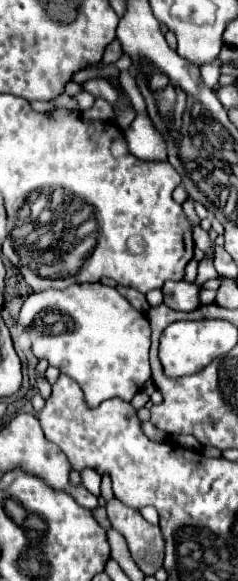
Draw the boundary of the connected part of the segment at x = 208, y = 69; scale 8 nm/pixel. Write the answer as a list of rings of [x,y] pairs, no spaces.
[[[216,58],[212,64],[204,64],[202,68],[200,68],[200,74],[202,74],[202,78],[204,78],[204,84],[208,86],[208,88],[212,88],[212,86],[216,86],[216,82],[218,82],[218,76],[220,76],[220,58]]]

